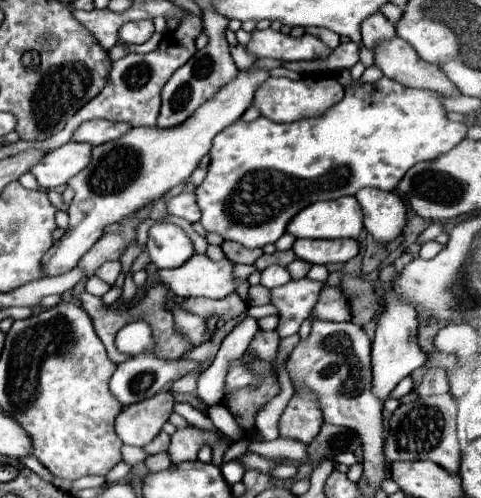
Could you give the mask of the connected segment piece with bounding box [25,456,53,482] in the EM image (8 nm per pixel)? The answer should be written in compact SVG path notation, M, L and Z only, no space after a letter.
M33 456L33 458L25 458L25 466L29 468L29 470L33 470L41 480L45 480L45 482L51 482L53 480L53 474Z

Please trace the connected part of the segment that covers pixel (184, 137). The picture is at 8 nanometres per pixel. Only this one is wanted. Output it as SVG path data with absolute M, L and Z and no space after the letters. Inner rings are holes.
M257 70L257 72L239 72L239 76L229 82L229 86L223 86L219 90L219 94L215 94L213 100L205 102L187 122L183 122L181 126L169 128L169 130L159 130L159 128L131 128L129 134L123 134L121 138L113 140L113 142L105 142L101 146L93 146L91 152L91 162L79 172L75 174L67 184L75 190L75 198L69 206L69 218L71 218L71 226L69 230L61 236L61 240L57 244L53 244L53 248L43 256L41 268L45 276L59 276L65 274L69 270L73 270L79 260L83 258L83 254L89 252L89 248L103 236L103 228L109 224L115 224L123 218L127 218L129 214L133 214L135 210L139 210L141 206L151 204L155 198L163 196L165 192L169 192L173 186L185 182L193 170L197 168L199 160L211 150L211 140L229 124L233 124L235 120L239 120L243 116L243 112L251 106L255 90L269 78L269 72L265 70Z

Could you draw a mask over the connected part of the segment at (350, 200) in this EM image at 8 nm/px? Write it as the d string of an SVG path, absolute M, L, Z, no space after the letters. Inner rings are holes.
M355 196L313 202L287 224L295 238L357 238L361 228L363 214Z

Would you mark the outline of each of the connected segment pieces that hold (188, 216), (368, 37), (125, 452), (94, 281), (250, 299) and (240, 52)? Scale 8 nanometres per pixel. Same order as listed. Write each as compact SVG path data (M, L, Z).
M195 190L181 192L173 198L167 198L165 206L167 206L167 214L185 218L189 222L199 222L199 218L201 218L201 210L199 210L197 200L195 200Z
M371 14L361 22L361 34L363 34L363 44L371 50L379 40L387 40L395 36L395 26L381 14Z
M123 446L121 448L121 456L123 456L123 460L127 462L127 464L137 464L137 462L143 462L143 458L147 456L141 448L133 448L133 446Z
M91 276L91 278L87 280L85 290L87 290L89 294L93 294L93 296L99 296L99 298L101 298L105 292L109 292L109 290L111 290L111 286L109 286L109 284L105 284L105 282L101 282L99 278Z
M251 286L249 288L249 296L247 296L247 304L249 306L261 306L261 304L269 304L269 290L265 286Z
M225 30L225 38L227 38L227 42L229 42L229 48L231 48L231 56L233 56L233 60L235 60L235 64L237 64L237 68L239 70L247 70L253 62L255 62L255 58L245 50L245 46L241 46L239 42L237 42L237 38L235 38L235 32L233 30Z

